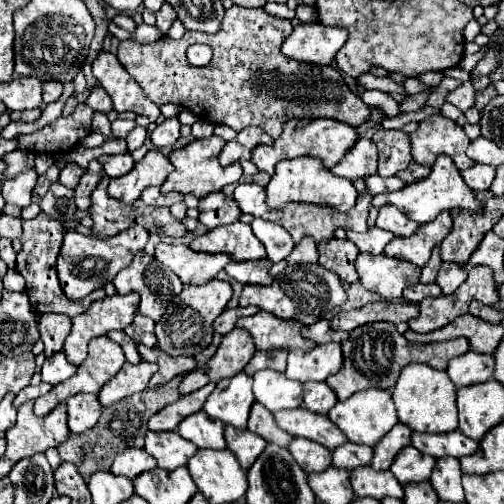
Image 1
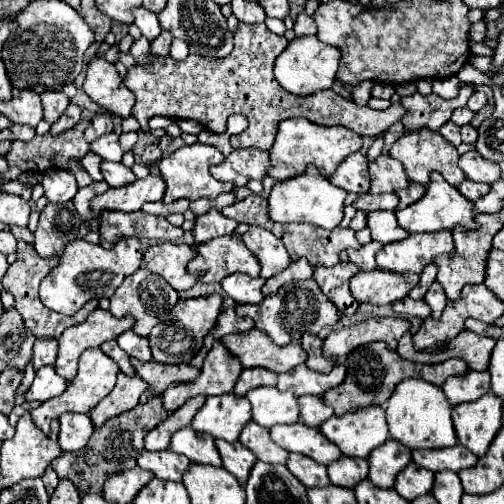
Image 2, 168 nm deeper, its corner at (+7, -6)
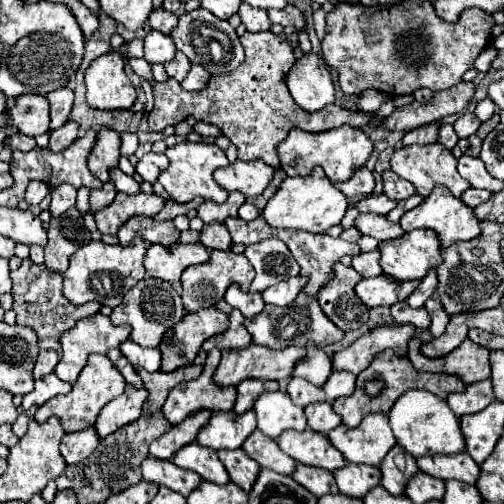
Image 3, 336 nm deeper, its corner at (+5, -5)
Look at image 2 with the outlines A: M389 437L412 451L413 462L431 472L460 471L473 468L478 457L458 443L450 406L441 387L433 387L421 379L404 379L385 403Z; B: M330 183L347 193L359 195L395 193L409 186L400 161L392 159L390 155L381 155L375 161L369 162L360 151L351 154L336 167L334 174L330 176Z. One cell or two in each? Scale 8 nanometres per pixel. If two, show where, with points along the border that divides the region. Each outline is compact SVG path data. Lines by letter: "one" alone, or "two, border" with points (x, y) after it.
A: two, border (458, 443), (450, 447), (418, 448), (412, 451)
B: two, border (369, 162), (369, 177), (368, 192)

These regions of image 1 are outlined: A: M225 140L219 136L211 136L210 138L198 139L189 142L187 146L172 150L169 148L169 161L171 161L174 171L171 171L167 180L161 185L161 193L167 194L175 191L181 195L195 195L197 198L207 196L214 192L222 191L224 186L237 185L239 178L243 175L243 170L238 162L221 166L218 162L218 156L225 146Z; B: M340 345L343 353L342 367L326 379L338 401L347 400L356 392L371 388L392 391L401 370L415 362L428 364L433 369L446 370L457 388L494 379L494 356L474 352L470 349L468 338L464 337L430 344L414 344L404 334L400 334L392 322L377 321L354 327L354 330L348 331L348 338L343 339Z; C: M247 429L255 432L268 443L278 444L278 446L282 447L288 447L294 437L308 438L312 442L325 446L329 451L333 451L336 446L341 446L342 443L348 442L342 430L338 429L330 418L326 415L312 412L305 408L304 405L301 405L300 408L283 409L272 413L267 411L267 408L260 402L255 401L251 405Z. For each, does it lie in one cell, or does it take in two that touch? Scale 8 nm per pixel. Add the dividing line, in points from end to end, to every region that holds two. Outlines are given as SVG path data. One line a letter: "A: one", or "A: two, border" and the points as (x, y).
A: one
B: two, border (469, 349), (464, 353), (454, 356), (447, 363), (446, 369)
C: two, border (274, 413), (273, 417), (276, 423), (293, 437)

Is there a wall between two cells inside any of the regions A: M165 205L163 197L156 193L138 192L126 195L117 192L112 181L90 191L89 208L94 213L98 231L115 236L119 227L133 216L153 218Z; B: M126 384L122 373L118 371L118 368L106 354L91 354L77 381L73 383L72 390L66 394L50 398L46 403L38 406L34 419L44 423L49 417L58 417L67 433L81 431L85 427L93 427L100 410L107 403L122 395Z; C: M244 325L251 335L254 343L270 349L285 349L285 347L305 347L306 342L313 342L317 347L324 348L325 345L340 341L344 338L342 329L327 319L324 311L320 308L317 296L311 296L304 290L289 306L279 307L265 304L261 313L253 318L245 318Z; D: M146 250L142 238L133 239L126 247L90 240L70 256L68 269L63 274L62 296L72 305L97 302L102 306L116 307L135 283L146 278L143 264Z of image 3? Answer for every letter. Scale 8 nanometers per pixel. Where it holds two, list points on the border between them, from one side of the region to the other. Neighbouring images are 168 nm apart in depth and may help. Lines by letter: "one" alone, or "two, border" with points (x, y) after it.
A: two, border (117, 192), (107, 206), (98, 209), (94, 213)
B: one
C: one
D: one

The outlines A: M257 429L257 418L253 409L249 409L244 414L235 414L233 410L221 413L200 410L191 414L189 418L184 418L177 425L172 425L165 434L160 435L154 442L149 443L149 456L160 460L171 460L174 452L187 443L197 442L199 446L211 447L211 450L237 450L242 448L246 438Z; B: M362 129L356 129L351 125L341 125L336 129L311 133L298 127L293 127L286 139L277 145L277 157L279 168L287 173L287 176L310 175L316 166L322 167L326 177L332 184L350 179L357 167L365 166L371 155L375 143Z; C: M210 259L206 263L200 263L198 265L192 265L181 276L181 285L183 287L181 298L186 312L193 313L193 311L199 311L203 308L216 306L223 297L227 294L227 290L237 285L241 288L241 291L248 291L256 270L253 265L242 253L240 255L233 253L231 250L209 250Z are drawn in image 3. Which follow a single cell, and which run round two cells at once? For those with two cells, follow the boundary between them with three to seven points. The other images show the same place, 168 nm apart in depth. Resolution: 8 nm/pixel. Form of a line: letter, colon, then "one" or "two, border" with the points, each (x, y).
A: two, border (211, 412), (208, 420), (198, 430), (195, 441)
B: one
C: one

